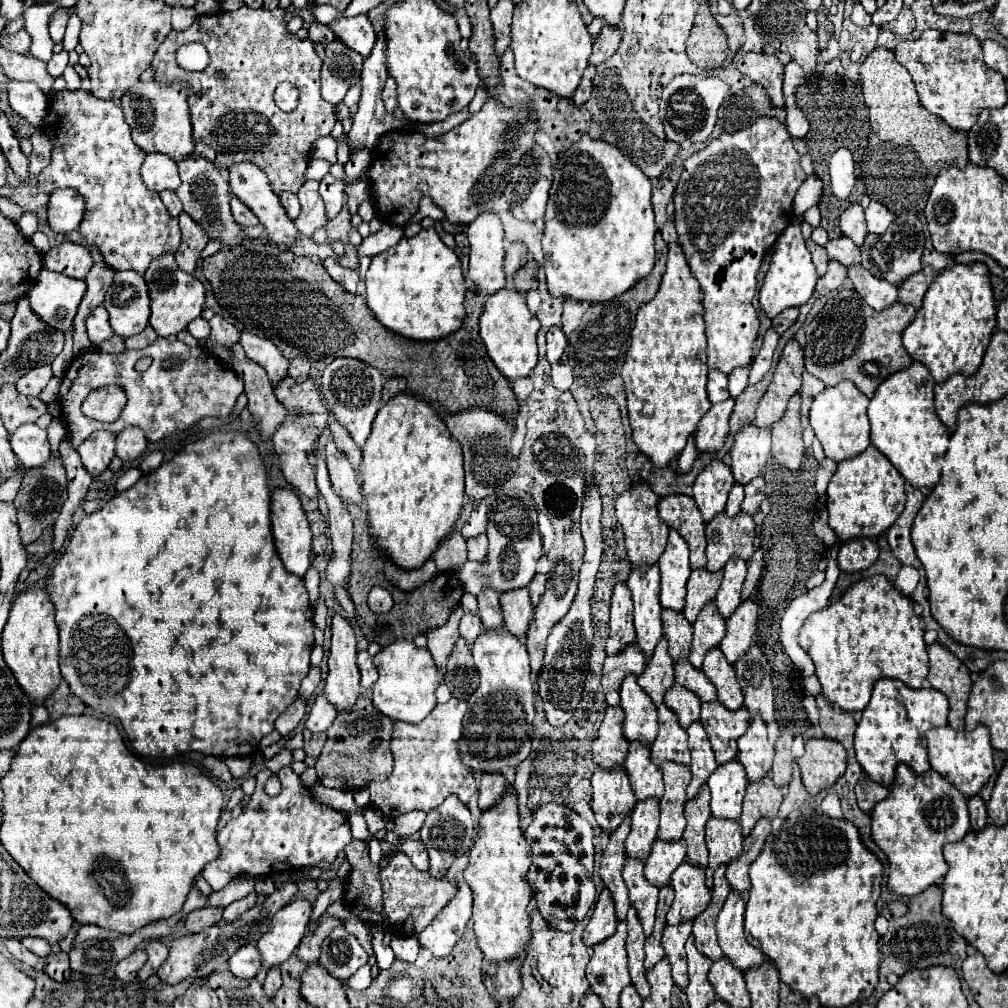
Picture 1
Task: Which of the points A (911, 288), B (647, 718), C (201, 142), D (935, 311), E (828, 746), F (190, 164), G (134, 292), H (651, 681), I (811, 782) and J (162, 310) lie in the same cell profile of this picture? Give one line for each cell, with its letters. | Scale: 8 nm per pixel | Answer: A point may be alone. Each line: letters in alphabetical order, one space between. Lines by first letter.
A
B
C
D
E I
F
G
H
J

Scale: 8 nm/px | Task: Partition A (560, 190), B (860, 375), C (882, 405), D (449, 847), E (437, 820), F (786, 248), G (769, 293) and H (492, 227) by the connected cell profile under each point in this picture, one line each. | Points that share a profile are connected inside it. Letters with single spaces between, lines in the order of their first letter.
A
B
C
D E
F G
H

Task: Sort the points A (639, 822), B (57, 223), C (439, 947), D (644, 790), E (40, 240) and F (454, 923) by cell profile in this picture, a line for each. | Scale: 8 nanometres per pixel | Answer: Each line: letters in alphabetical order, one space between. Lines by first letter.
A
B
C F
D
E

